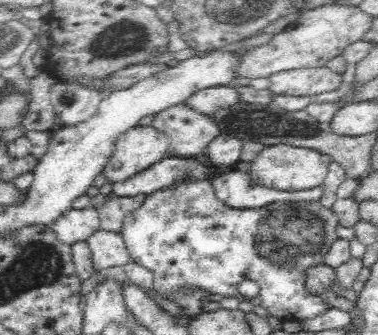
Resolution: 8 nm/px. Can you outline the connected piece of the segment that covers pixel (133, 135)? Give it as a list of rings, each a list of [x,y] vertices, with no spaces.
[[[136,126],[117,139],[115,150],[103,169],[107,181],[125,182],[139,171],[158,163],[172,150],[172,143],[167,135],[154,127]]]

